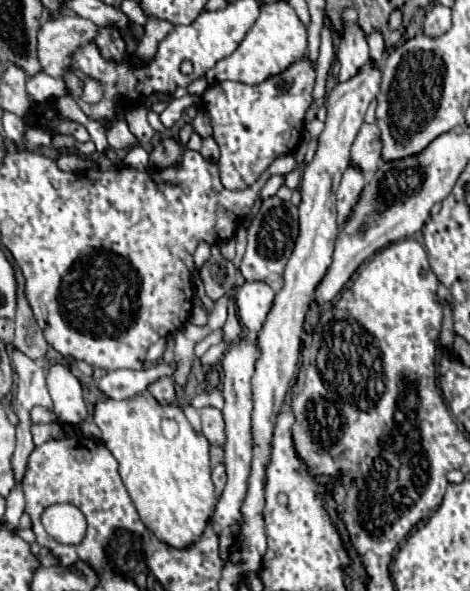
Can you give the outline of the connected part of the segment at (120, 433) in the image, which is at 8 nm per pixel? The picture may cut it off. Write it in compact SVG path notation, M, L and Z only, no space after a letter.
M142 391L132 399L124 399L124 401L114 401L110 397L104 397L94 403L92 419L102 431L102 443L110 449L110 453L118 461L122 483L142 523L160 541L172 547L188 547L190 543L194 543L202 535L216 507L214 485L210 479L210 441L206 441L204 435L194 431L194 427L184 417L180 407L160 405L148 391Z

